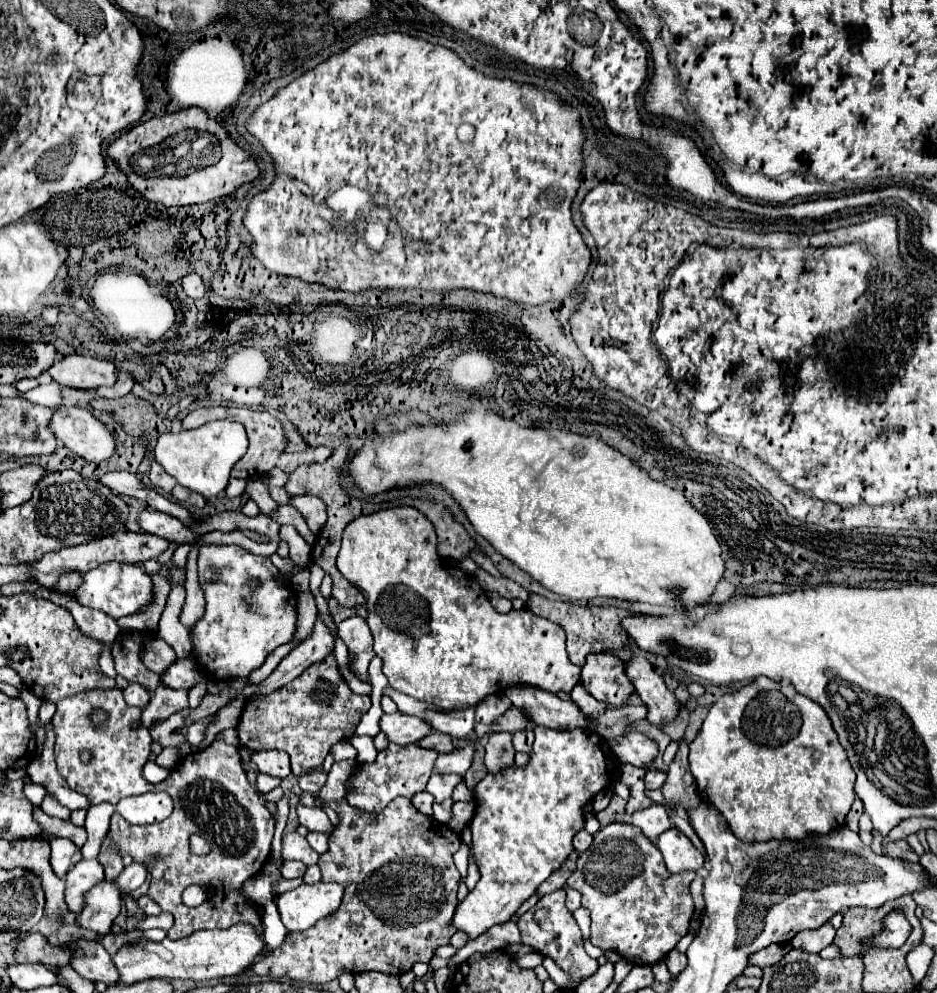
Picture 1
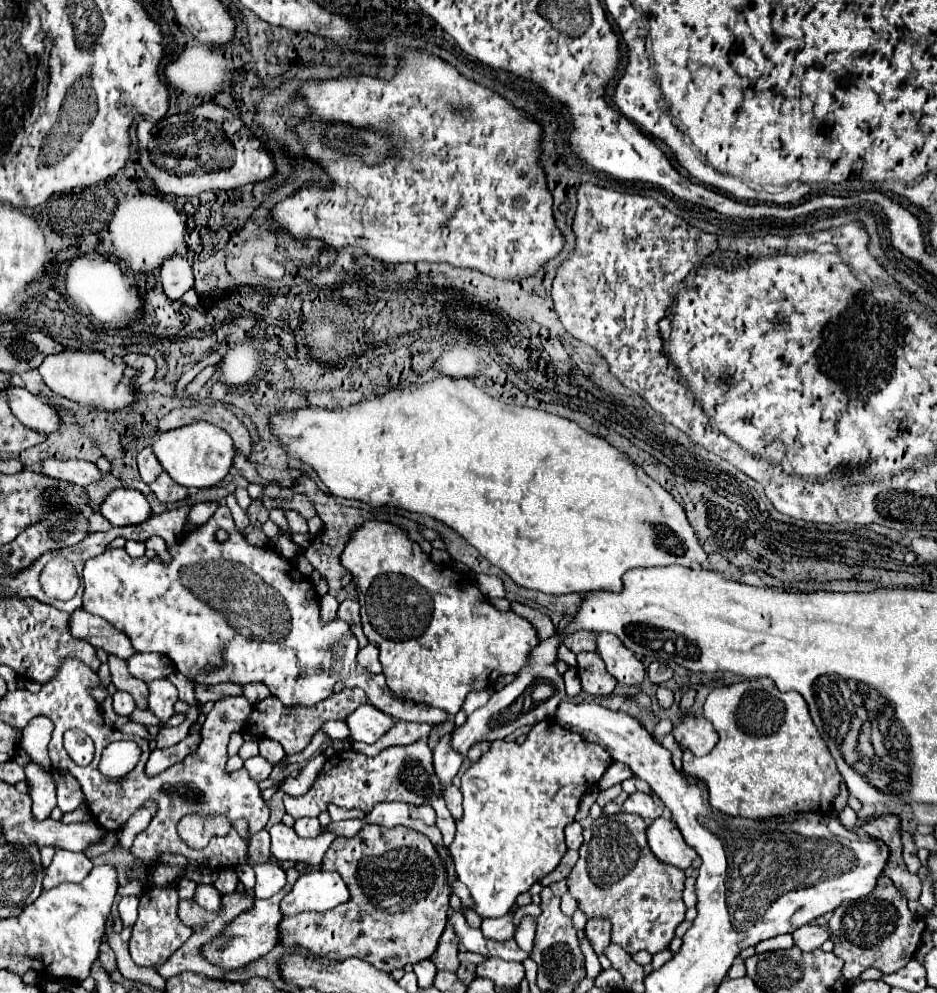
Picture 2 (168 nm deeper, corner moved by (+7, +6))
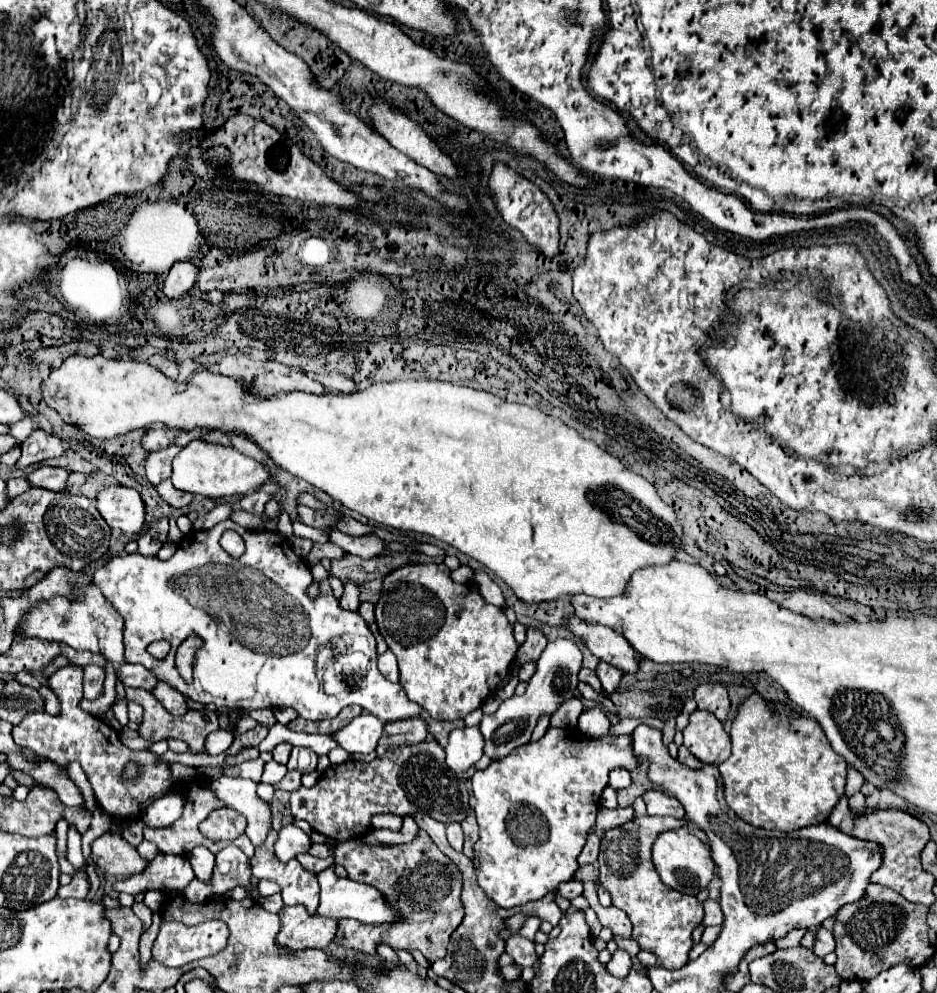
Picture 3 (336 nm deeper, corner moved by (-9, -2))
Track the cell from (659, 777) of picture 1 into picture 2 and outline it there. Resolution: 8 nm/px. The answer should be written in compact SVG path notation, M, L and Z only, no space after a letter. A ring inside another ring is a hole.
M612 763L608 769L606 769L606 773L604 773L604 777L600 779L600 789L604 791L604 789L610 789L612 785L616 785L616 783L622 783L624 779L630 779L630 777L634 777L634 773L632 773L632 769L628 767L628 765L624 765L624 763Z

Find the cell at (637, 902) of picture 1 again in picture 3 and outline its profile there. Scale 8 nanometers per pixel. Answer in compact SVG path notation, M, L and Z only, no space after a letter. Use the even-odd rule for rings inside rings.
M650 815L634 817L632 821L628 821L624 825L620 825L620 827L614 827L614 829L606 831L606 835L602 839L602 845L600 845L600 855L598 855L600 881L610 891L614 907L622 909L630 917L632 927L634 927L634 935L632 937L640 943L640 949L648 949L654 955L658 955L660 965L666 967L666 969L678 969L678 967L684 967L688 963L688 953L690 953L690 949L694 945L692 931L694 931L696 925L702 923L704 909L702 909L702 903L696 901L696 897L684 895L684 893L678 893L678 891L672 891L672 889L668 889L660 881L658 873L654 871L650 851L652 851L652 843L656 841L656 837L662 831L676 829L676 827L684 827L686 823L688 823L686 819L676 819L676 817L650 817Z

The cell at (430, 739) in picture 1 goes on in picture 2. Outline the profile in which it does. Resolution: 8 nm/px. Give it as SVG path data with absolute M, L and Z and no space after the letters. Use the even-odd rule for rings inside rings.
M398 721L384 737L380 737L374 745L368 745L368 743L354 743L352 749L358 751L358 753L364 753L364 755L378 755L382 749L386 747L392 747L392 745L410 745L414 741L428 741L428 735L430 735L432 727L430 725L424 725L424 723L406 723L406 721Z

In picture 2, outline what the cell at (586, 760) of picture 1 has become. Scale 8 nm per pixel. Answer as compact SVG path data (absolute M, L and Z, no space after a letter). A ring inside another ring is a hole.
M552 719L536 723L522 745L494 741L490 751L484 753L478 763L472 763L462 775L460 789L464 795L464 815L456 821L456 839L448 849L454 857L458 879L470 889L474 913L482 919L506 915L514 907L518 895L526 893L540 877L558 867L568 849L564 843L564 827L574 821L580 799L590 787L590 781L598 783L610 763L612 757L600 745L562 729Z

